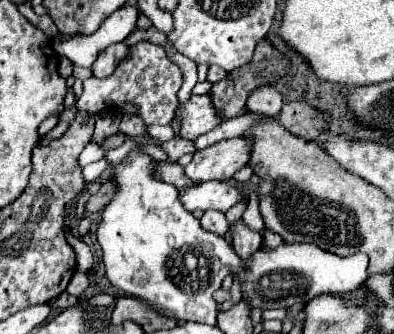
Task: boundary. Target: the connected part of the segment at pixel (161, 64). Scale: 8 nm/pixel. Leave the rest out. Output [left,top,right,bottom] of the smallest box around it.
[78,42,182,124]

